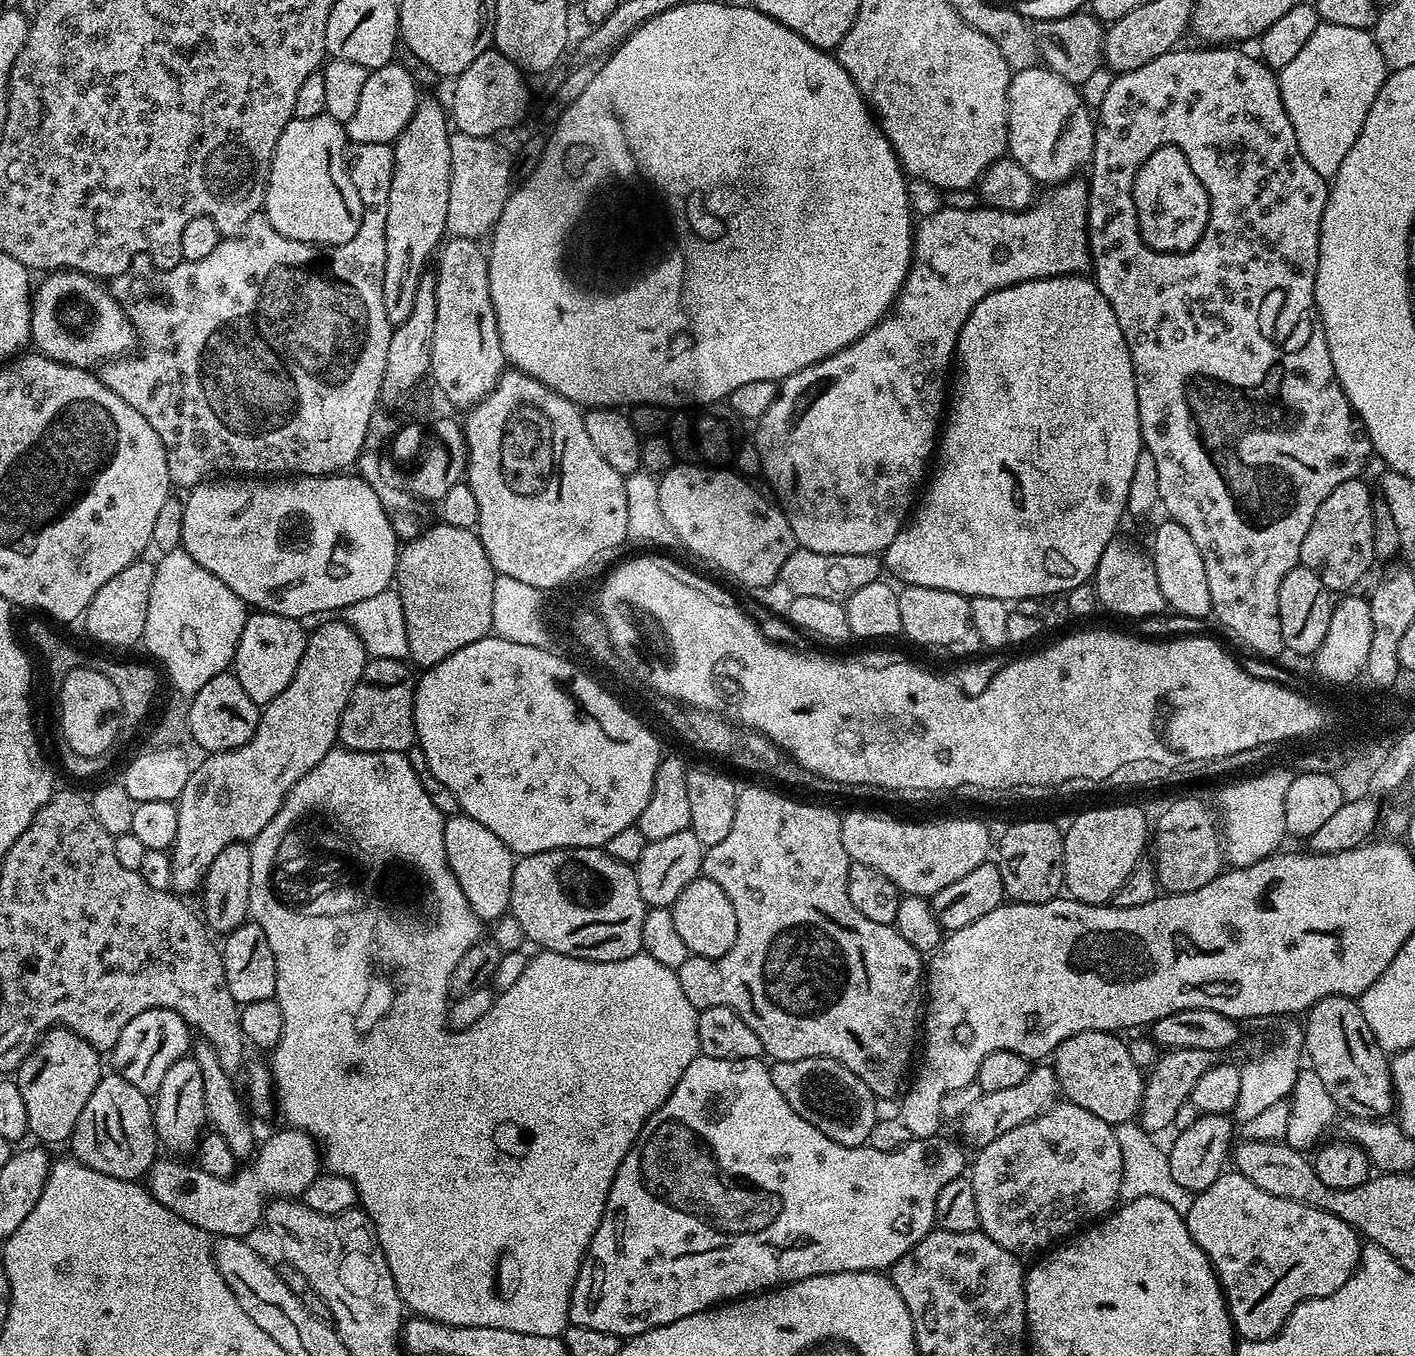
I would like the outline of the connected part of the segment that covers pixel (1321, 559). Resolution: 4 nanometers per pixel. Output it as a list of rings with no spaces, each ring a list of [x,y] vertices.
[[[1360,478],[1347,480],[1342,482],[1342,486],[1337,486],[1330,494],[1330,498],[1326,498],[1322,506],[1318,506],[1318,514],[1314,514],[1314,522],[1310,522],[1310,530],[1306,530],[1306,538],[1302,538],[1300,564],[1314,570],[1314,574],[1322,578],[1322,586],[1326,586],[1333,594],[1344,594],[1355,589],[1352,587],[1371,570],[1372,564],[1377,563],[1374,550],[1374,518],[1372,517],[1374,492],[1372,493],[1362,481],[1363,479]]]

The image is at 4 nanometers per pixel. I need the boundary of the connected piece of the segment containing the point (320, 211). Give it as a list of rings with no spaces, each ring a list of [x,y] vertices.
[[[328,115],[314,118],[294,118],[284,127],[284,133],[278,138],[272,160],[268,164],[268,185],[264,191],[263,219],[278,230],[288,240],[297,240],[317,246],[345,244],[358,234],[362,222],[364,207],[358,194],[358,186],[348,173],[346,159],[346,128]]]

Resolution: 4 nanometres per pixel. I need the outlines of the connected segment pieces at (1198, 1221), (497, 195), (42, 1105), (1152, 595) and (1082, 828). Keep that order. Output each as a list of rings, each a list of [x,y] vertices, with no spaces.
[[[1218,1179],[1214,1186],[1193,1195],[1192,1205],[1186,1213],[1188,1229],[1194,1242],[1198,1242],[1200,1249],[1208,1255],[1216,1277],[1220,1279],[1220,1289],[1228,1304],[1228,1317],[1232,1320],[1235,1335],[1245,1340],[1265,1340],[1280,1331],[1288,1321],[1288,1315],[1302,1301],[1329,1296],[1341,1288],[1360,1263],[1362,1244],[1352,1225],[1337,1216],[1321,1215],[1320,1228],[1283,1228],[1280,1224],[1271,1228],[1252,1212],[1224,1208],[1224,1183],[1223,1179]]]
[[[453,131],[450,135],[450,210],[446,210],[448,232],[453,237],[487,237],[495,228],[514,184],[514,164],[495,139]]]
[[[49,1028],[37,1040],[31,1052],[14,1073],[18,1090],[22,1090],[22,1102],[26,1102],[28,1131],[44,1146],[71,1141],[72,1131],[78,1122],[78,1114],[90,1102],[90,1094],[98,1086],[102,1075],[101,1053],[90,1042],[69,1028]]]
[[[1123,536],[1111,540],[1103,550],[1092,583],[1097,603],[1120,616],[1142,618],[1165,611],[1166,605],[1151,557]]]
[[[1108,804],[1105,808],[1088,808],[1072,820],[1064,838],[1064,888],[1067,895],[1083,904],[1104,906],[1130,878],[1134,866],[1150,844],[1150,820],[1136,804]]]

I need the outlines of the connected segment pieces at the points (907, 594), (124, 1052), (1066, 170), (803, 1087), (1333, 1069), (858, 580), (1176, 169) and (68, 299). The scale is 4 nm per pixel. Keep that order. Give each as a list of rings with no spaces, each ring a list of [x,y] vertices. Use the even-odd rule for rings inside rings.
[[[909,584],[899,589],[898,611],[902,614],[902,633],[924,648],[945,648],[957,658],[976,654],[982,645],[970,622],[970,599],[950,590],[934,590],[930,586]]]
[[[151,1008],[138,1018],[130,1018],[126,1026],[122,1026],[122,1034],[118,1034],[118,1042],[112,1047],[110,1059],[115,1075],[126,1078],[130,1086],[138,1086],[146,1094],[154,1094],[162,1086],[162,1078],[166,1078],[166,1070],[174,1062],[185,1059],[190,1048],[190,1029],[187,1022],[175,1010]]]
[[[1037,66],[1013,72],[1008,87],[1008,151],[1007,155],[1030,174],[1037,185],[1055,186],[1071,180],[1077,175],[1080,167],[1087,165],[1092,159],[1092,147],[1096,137],[1096,125],[1093,113],[1084,104],[1081,89],[1077,85],[1066,82],[1058,74],[1048,68]]]
[[[802,1058],[801,1060],[777,1060],[769,1067],[770,1078],[774,1078],[774,1086],[782,1090],[782,1098],[794,1106],[810,1126],[822,1130],[826,1138],[838,1142],[842,1146],[859,1148],[867,1145],[872,1131],[878,1127],[876,1119],[876,1101],[872,1091],[844,1064],[837,1060],[818,1058]]]
[[[1353,997],[1322,998],[1308,1009],[1303,1028],[1307,1063],[1321,1078],[1337,1109],[1364,1118],[1388,1118],[1393,1115],[1394,1093],[1389,1053],[1374,1038],[1372,1026],[1366,1022],[1361,1005]]]
[[[797,546],[786,558],[780,571],[779,583],[789,588],[792,596],[802,598],[826,598],[829,602],[843,602],[850,594],[862,590],[870,582],[881,579],[882,560],[870,554],[818,554]]]
[[[1162,150],[1154,152],[1144,168],[1140,170],[1134,186],[1134,198],[1140,210],[1140,222],[1146,240],[1156,248],[1166,250],[1182,250],[1188,248],[1200,234],[1206,222],[1206,196],[1186,168],[1184,158],[1176,150]],[[1158,234],[1166,234],[1168,242],[1156,242]]]
[[[53,270],[34,288],[32,339],[35,351],[75,368],[91,369],[101,362],[131,353],[138,337],[124,307],[99,279],[84,272]]]

